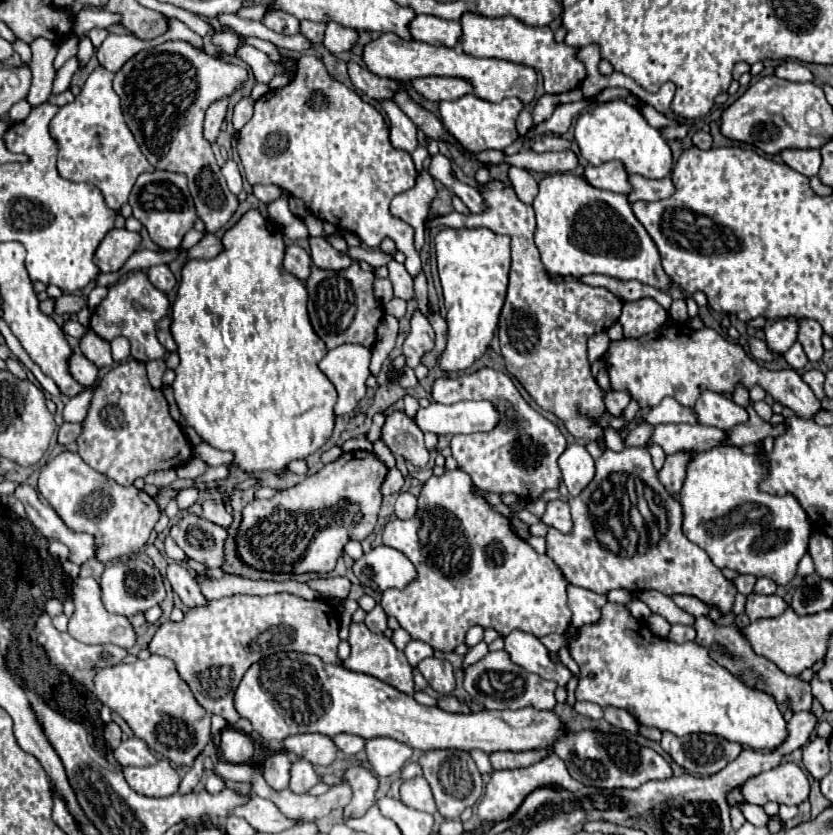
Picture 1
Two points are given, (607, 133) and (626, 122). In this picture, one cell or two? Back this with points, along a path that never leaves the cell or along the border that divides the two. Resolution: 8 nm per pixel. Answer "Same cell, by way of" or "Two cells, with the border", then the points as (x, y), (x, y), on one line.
Same cell, by way of (616, 126)

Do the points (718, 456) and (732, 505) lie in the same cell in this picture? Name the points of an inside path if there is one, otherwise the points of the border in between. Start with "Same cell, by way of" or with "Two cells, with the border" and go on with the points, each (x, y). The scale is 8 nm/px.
Same cell, by way of (721, 477), (715, 498)

